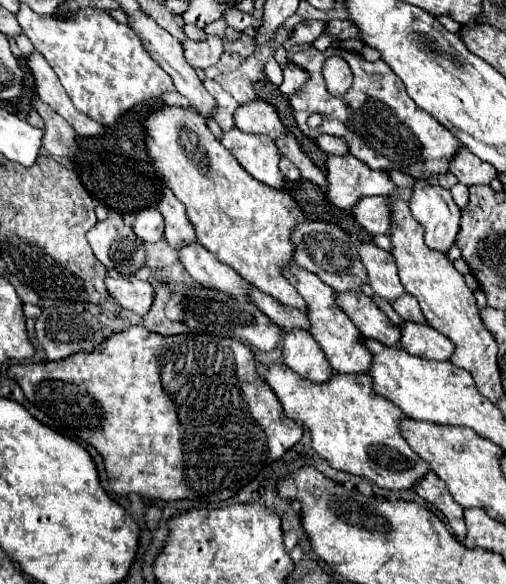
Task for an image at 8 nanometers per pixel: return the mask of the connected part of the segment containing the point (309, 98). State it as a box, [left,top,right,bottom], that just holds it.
[290,46,462,178]

